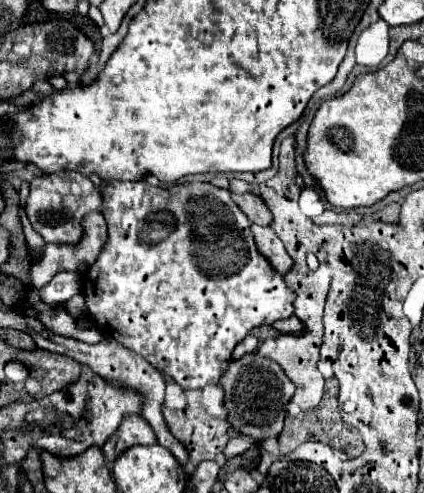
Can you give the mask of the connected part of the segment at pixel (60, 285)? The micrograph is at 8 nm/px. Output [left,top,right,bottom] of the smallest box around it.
[40,272,82,304]

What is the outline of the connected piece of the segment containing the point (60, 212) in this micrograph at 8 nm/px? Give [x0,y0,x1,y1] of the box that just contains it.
[26,172,102,244]

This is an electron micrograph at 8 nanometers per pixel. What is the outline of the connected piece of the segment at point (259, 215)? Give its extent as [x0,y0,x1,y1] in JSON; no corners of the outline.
[232,192,272,226]

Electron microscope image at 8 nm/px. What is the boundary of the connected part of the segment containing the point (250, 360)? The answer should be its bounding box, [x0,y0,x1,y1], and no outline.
[220,352,294,440]

